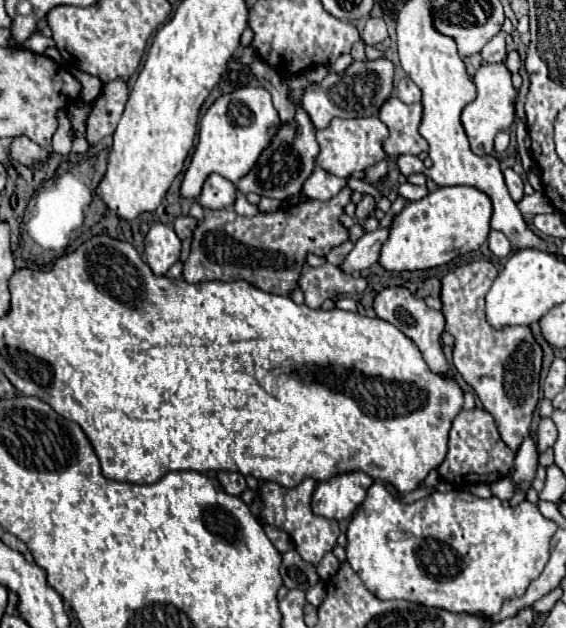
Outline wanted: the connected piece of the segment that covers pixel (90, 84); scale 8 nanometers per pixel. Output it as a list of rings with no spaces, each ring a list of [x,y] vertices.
[[[68,67],[68,71],[70,71],[70,73],[78,79],[78,83],[82,85],[82,91],[80,91],[80,95],[78,95],[78,101],[82,101],[82,103],[92,103],[92,101],[98,97],[98,93],[102,91],[102,81],[100,81],[98,77],[94,77],[94,75],[88,75],[88,73],[76,69],[76,67]]]

